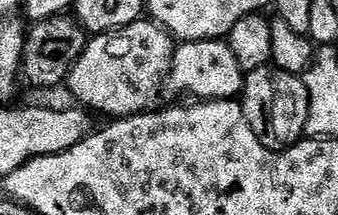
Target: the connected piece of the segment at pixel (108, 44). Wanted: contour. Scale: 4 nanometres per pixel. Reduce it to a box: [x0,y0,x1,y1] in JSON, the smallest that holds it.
[67,22,174,119]

